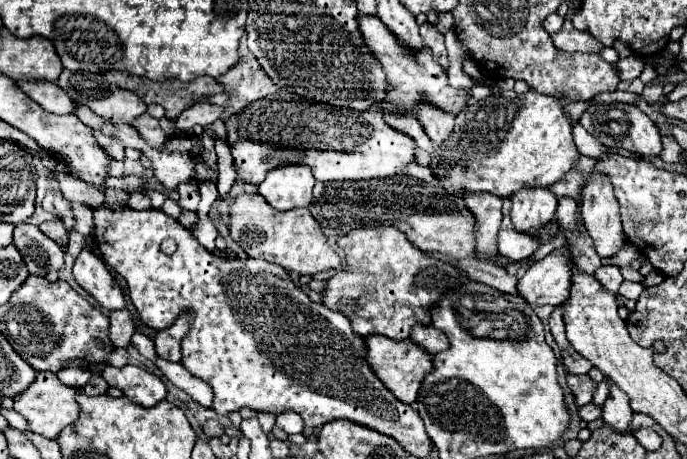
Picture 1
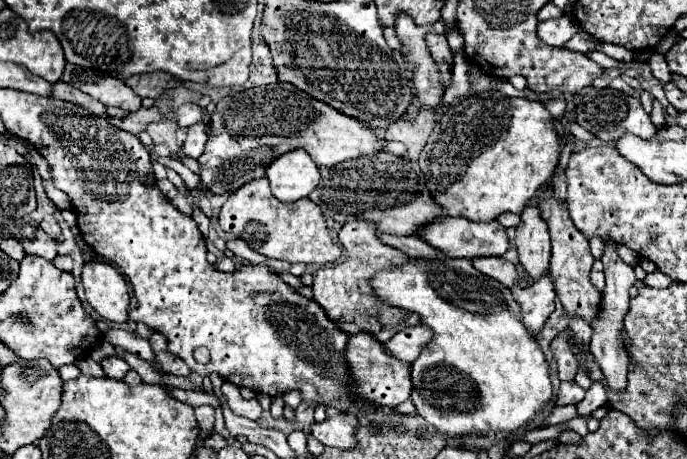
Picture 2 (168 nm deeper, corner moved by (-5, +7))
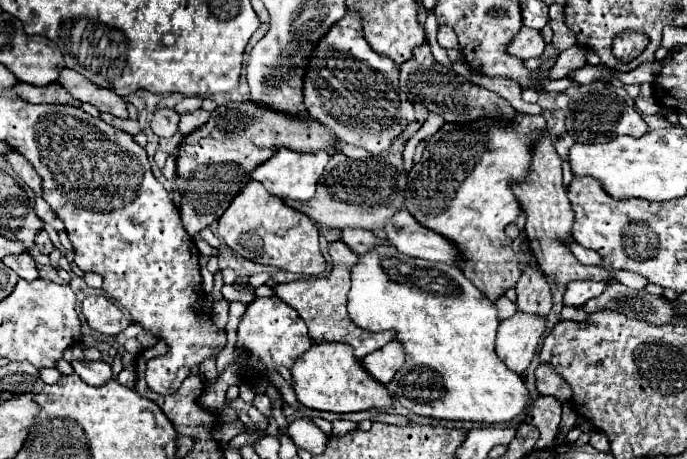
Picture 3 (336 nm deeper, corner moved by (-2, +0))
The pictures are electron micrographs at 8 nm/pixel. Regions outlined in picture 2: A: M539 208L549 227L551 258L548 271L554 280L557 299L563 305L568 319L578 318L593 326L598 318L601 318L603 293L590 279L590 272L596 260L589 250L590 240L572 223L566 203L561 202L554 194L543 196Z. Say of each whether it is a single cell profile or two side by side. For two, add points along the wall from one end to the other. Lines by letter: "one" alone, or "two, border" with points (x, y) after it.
A: one

